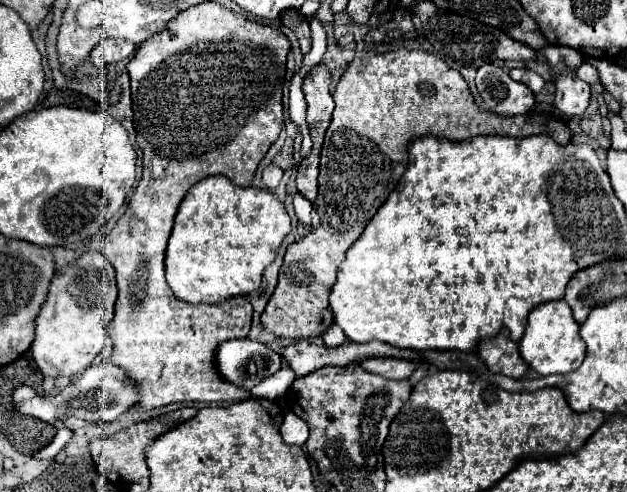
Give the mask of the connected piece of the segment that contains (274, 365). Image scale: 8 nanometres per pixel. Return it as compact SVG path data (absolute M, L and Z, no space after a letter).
M230 339L214 351L214 367L222 381L252 391L260 381L274 375L280 367L280 355L264 343L250 339Z

